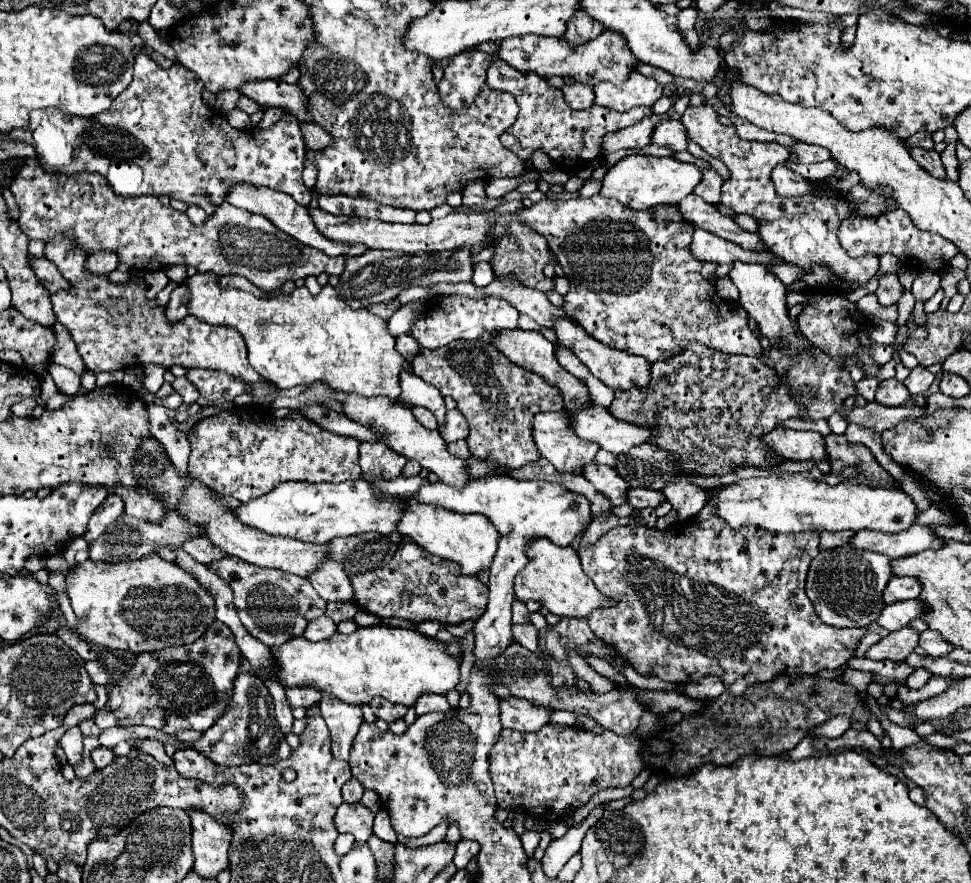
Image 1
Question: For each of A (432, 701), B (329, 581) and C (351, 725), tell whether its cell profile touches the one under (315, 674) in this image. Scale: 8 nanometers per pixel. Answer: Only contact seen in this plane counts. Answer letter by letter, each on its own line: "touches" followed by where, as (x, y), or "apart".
A: touches (426, 693)
B: apart
C: touches (341, 699)

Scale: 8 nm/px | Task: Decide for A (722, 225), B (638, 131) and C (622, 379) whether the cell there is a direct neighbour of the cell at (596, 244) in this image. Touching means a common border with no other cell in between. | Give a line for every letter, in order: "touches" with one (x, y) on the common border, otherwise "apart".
A: touches (684, 217)
B: apart
C: touches (608, 345)

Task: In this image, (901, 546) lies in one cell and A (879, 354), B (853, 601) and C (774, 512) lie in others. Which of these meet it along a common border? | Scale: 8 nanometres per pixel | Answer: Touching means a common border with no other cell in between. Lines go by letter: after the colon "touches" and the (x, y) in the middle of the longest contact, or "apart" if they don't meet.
A: apart
B: touches (871, 551)
C: touches (885, 531)

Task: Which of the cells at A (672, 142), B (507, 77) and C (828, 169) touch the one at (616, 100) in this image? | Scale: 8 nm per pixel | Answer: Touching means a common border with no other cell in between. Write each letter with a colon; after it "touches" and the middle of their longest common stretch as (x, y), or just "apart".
A: apart
B: touches (620, 111)
C: apart

